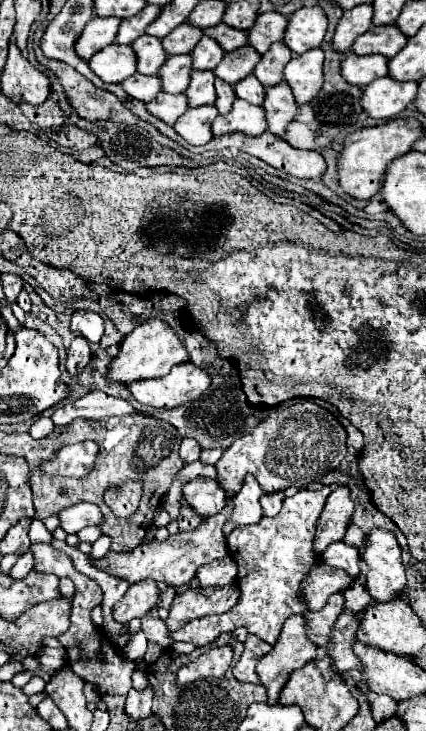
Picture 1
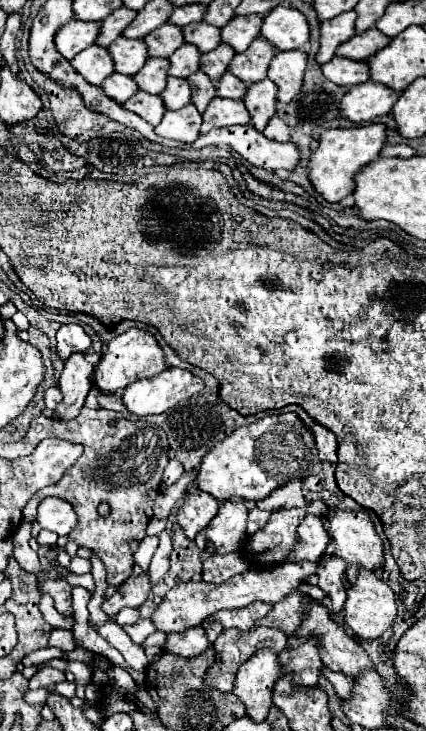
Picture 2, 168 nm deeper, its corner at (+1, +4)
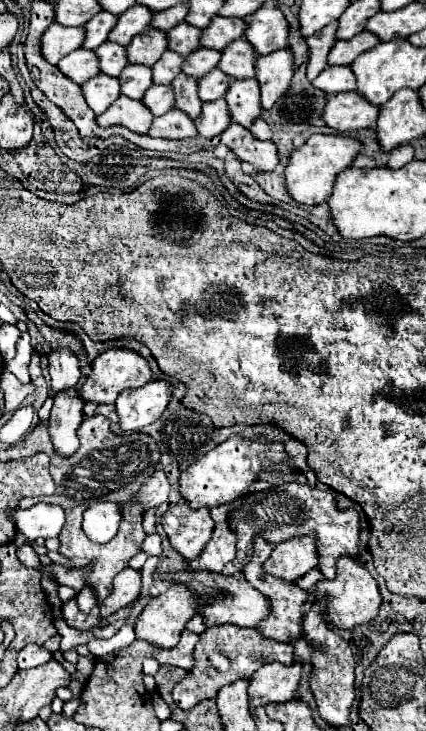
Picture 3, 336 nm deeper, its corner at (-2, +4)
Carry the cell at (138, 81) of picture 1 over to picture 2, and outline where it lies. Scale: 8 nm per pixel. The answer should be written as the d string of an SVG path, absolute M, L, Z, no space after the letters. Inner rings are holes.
M114 72L112 76L108 76L102 82L102 88L104 88L104 92L110 98L114 98L120 104L126 102L126 98L132 98L138 92L138 86L134 86L134 78L126 76L126 74L118 74L118 72Z

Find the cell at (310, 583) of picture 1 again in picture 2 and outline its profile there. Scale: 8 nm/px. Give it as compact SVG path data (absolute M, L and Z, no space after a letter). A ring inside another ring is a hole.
M286 562L268 570L256 570L248 568L242 574L236 574L228 578L222 584L208 584L208 582L182 582L176 584L174 588L168 590L164 600L156 606L156 612L152 614L152 622L156 624L158 630L170 634L170 632L184 632L188 628L194 628L202 624L204 618L218 610L234 610L234 608L244 608L254 600L262 600L268 604L276 604L286 594L300 590L300 586L306 582L308 576L316 574L318 564L316 562Z

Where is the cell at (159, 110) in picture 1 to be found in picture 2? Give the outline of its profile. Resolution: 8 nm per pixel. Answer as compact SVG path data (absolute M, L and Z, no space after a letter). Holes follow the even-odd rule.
M136 92L128 102L124 102L124 108L134 110L134 114L142 116L152 126L158 126L158 122L162 122L162 114L166 114L166 106L162 106L162 98L146 92Z

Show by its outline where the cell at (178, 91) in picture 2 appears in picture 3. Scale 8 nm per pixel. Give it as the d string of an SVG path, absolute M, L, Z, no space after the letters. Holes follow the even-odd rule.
M155 84L143 94L143 104L151 110L153 116L163 116L173 108L173 88Z

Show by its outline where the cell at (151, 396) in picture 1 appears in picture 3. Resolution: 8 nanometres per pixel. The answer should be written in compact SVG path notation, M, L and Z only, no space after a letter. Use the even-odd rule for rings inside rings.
M151 380L149 384L137 388L137 390L123 390L115 402L115 410L119 416L119 426L123 432L139 432L143 426L155 422L167 408L169 398L171 398L173 386L169 382L157 382Z

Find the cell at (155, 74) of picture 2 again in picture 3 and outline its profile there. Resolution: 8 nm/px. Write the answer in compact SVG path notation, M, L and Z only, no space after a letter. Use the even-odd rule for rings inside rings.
M129 64L119 74L119 82L121 82L121 94L139 100L151 86L151 68L141 64Z

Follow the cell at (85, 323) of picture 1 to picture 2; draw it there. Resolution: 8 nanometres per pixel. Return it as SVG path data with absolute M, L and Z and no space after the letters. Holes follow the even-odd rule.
M64 324L56 334L56 350L66 360L72 352L86 352L92 346L92 338L80 324Z

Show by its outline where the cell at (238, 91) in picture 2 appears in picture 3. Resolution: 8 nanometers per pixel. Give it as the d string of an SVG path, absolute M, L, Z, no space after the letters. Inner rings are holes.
M211 70L209 74L205 74L205 78L197 80L197 92L201 102L209 102L209 100L217 100L223 98L223 94L229 88L229 76L221 74L221 70Z

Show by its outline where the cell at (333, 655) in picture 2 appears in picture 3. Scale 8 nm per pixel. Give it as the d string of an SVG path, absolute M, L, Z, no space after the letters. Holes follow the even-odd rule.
M257 538L257 540L255 540L253 558L251 558L251 562L249 562L247 566L243 566L241 572L243 572L245 580L249 580L249 584L251 584L253 588L257 588L261 594L265 594L265 598L269 598L269 604L273 606L269 618L265 618L265 622L261 622L261 626L255 626L255 630L261 632L261 636L271 638L271 640L277 640L277 642L291 642L291 638L301 638L301 636L303 636L303 628L301 628L301 624L303 624L301 606L303 606L305 600L307 600L307 592L303 592L303 590L301 590L297 584L293 584L293 582L285 582L285 580L281 580L281 578L275 578L275 576L265 574L263 562L269 558L271 550L273 550L273 548L271 548L265 540Z

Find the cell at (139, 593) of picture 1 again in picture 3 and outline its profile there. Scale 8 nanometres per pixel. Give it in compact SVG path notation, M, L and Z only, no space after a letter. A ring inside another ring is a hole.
M133 568L121 570L121 574L117 574L113 578L109 596L99 604L101 616L107 618L107 616L115 614L117 610L125 608L127 604L131 604L133 600L139 598L139 592L141 592L141 572L137 572Z

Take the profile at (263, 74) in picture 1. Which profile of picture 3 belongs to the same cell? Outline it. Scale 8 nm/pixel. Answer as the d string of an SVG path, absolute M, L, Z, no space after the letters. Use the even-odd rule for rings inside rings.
M245 38L233 40L225 50L221 50L221 60L217 68L229 78L255 78L255 50Z

